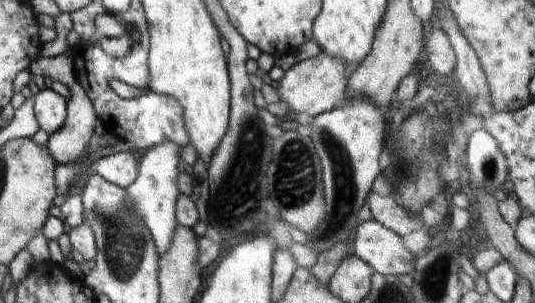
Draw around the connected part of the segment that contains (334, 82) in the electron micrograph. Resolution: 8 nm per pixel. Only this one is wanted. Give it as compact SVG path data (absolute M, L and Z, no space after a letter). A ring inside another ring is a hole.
M325 51L319 55L297 62L288 69L279 82L280 99L291 107L290 116L295 118L299 113L309 113L311 117L342 107L347 101L349 91L346 77L346 64L339 57L331 57Z

